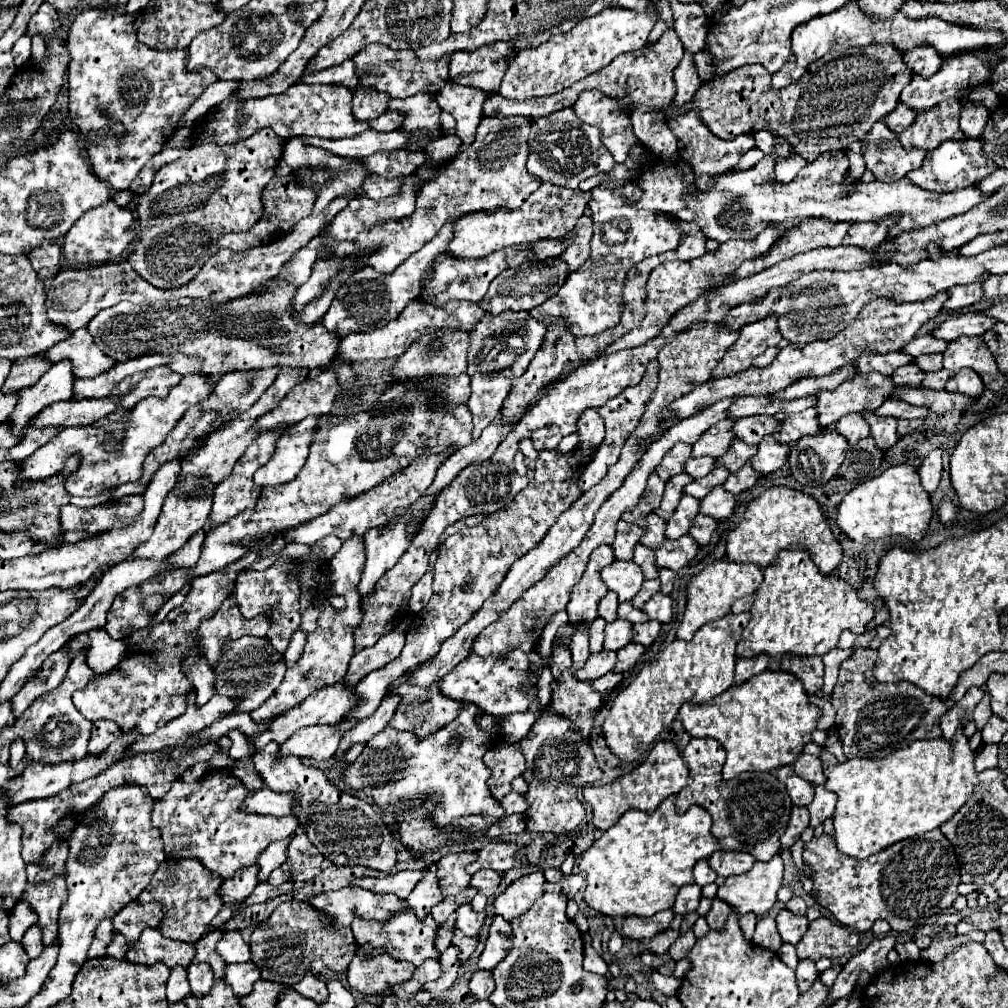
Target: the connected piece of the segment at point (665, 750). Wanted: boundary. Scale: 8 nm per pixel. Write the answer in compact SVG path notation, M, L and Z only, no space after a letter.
M657 742L647 756L647 760L635 768L631 774L617 778L613 784L605 786L587 786L583 790L583 798L591 804L593 808L593 824L599 830L609 830L627 810L643 810L643 812L653 812L667 796L677 794L683 786L687 786L687 776L689 770L675 748L673 742Z

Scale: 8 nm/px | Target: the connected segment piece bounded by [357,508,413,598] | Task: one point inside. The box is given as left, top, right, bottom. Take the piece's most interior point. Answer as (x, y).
(382, 549)

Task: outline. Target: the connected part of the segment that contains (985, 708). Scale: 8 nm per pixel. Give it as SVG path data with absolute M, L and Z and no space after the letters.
M985 692L981 704L979 704L979 706L975 708L975 712L973 712L973 719L975 721L975 726L977 726L977 730L981 730L983 724L985 724L989 718L991 718L991 710L989 710L989 694Z

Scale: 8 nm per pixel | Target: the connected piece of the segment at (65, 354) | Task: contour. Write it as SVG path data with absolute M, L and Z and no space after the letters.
M85 328L73 332L67 340L57 342L53 348L45 350L43 356L57 364L61 360L69 360L73 364L73 376L75 378L93 378L105 372L105 368L111 368L115 360L109 360L97 344L93 344L93 338Z

